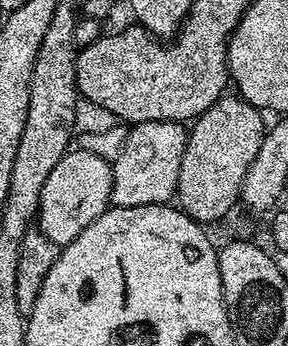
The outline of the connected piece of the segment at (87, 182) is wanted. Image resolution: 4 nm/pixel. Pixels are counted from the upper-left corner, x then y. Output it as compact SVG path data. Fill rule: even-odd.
M71 148L69 153L62 156L60 163L56 163L52 175L48 175L44 183L44 191L40 191L37 228L60 247L72 243L72 239L76 239L76 235L80 235L88 223L95 221L105 209L111 208L113 186L114 170L110 161L83 149Z

